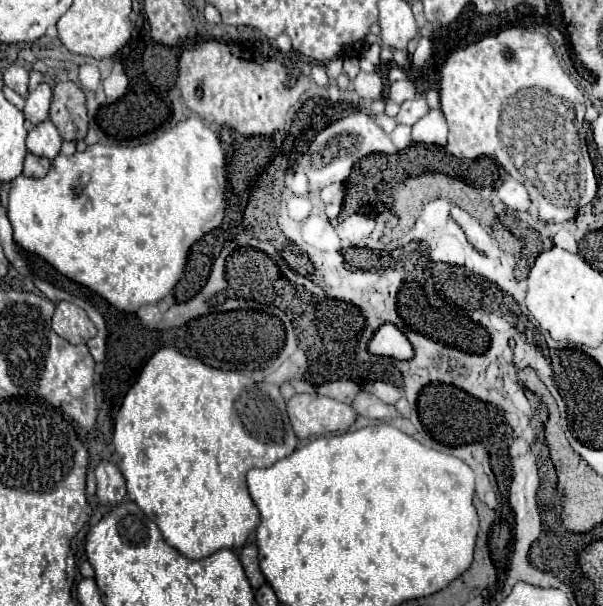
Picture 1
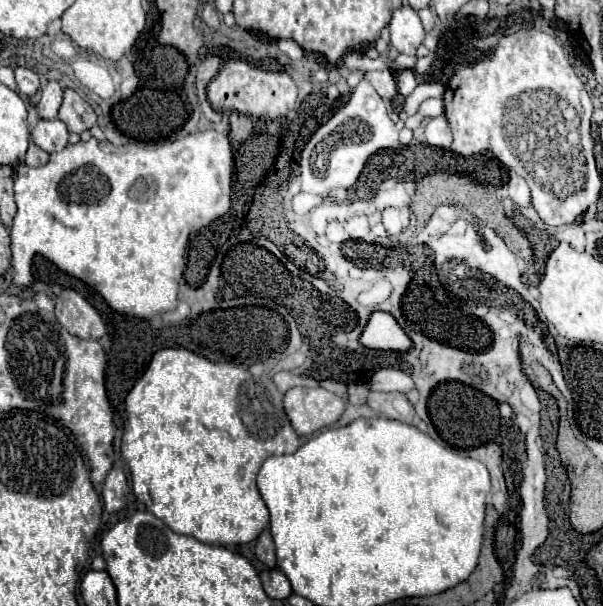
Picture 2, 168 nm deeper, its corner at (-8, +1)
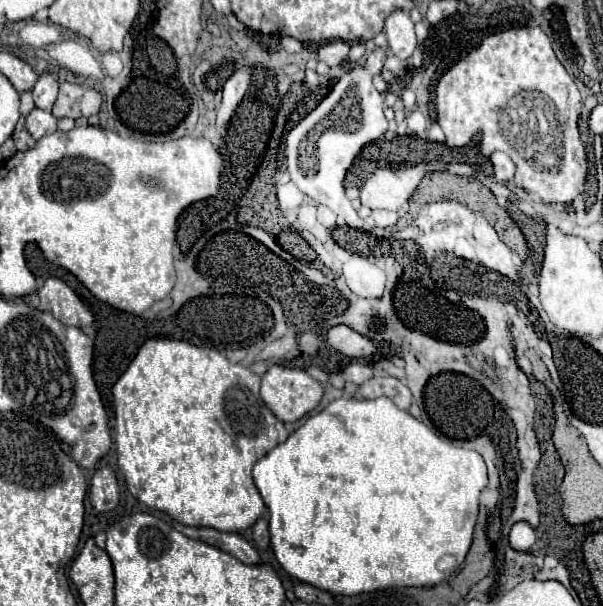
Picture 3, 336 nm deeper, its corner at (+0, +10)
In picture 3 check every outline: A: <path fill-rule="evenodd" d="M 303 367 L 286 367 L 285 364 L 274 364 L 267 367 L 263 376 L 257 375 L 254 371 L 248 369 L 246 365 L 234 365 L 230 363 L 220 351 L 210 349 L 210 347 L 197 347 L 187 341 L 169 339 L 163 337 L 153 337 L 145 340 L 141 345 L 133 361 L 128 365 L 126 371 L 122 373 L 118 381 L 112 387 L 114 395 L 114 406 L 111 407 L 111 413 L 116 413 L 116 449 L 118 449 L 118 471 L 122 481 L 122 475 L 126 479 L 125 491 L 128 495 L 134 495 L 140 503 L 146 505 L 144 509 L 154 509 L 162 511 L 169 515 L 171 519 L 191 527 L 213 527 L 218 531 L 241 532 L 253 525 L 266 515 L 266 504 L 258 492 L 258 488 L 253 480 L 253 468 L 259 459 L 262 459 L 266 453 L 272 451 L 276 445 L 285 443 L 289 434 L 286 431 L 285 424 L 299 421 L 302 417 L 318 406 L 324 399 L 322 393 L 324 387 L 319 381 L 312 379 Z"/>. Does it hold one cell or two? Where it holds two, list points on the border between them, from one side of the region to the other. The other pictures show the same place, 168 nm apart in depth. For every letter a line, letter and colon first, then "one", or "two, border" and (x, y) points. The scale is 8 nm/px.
A: two, border (261, 376), (258, 392), (261, 401), (285, 423)

